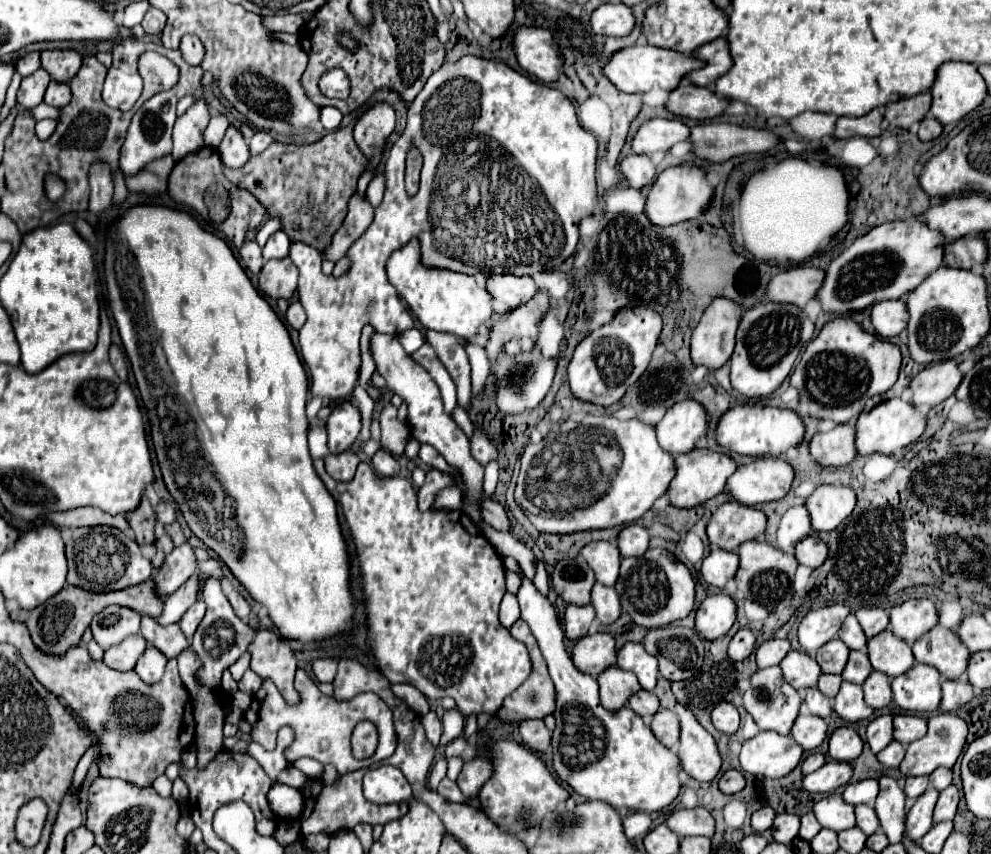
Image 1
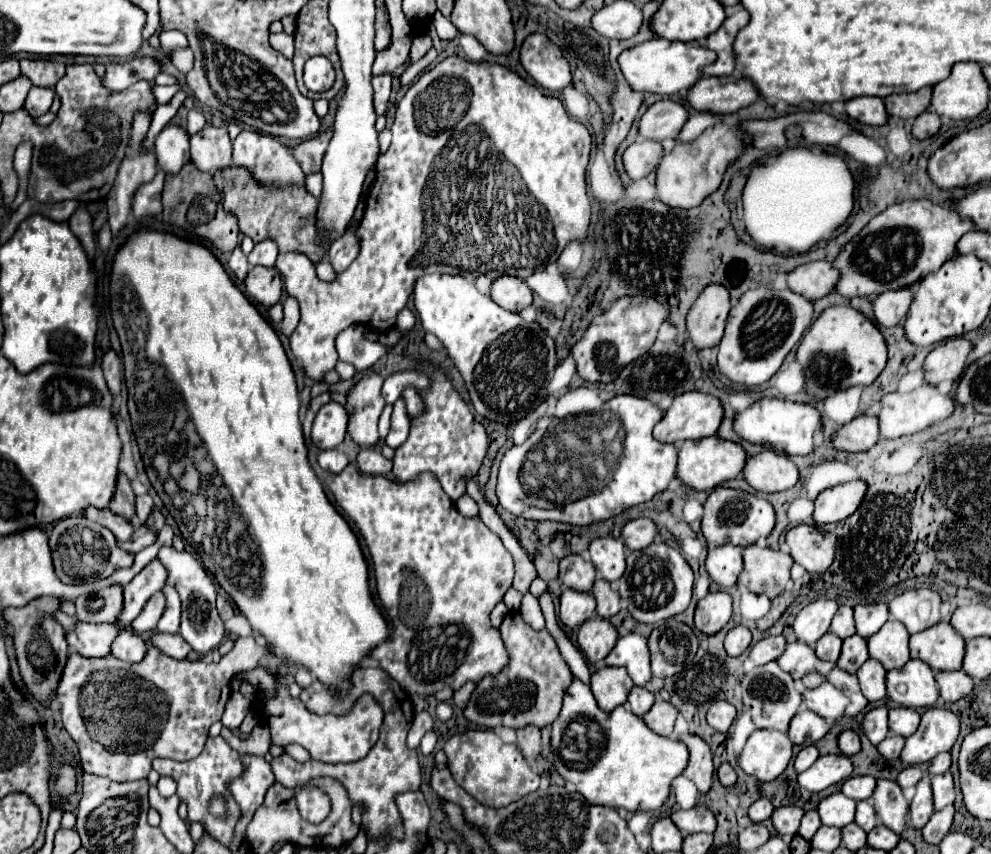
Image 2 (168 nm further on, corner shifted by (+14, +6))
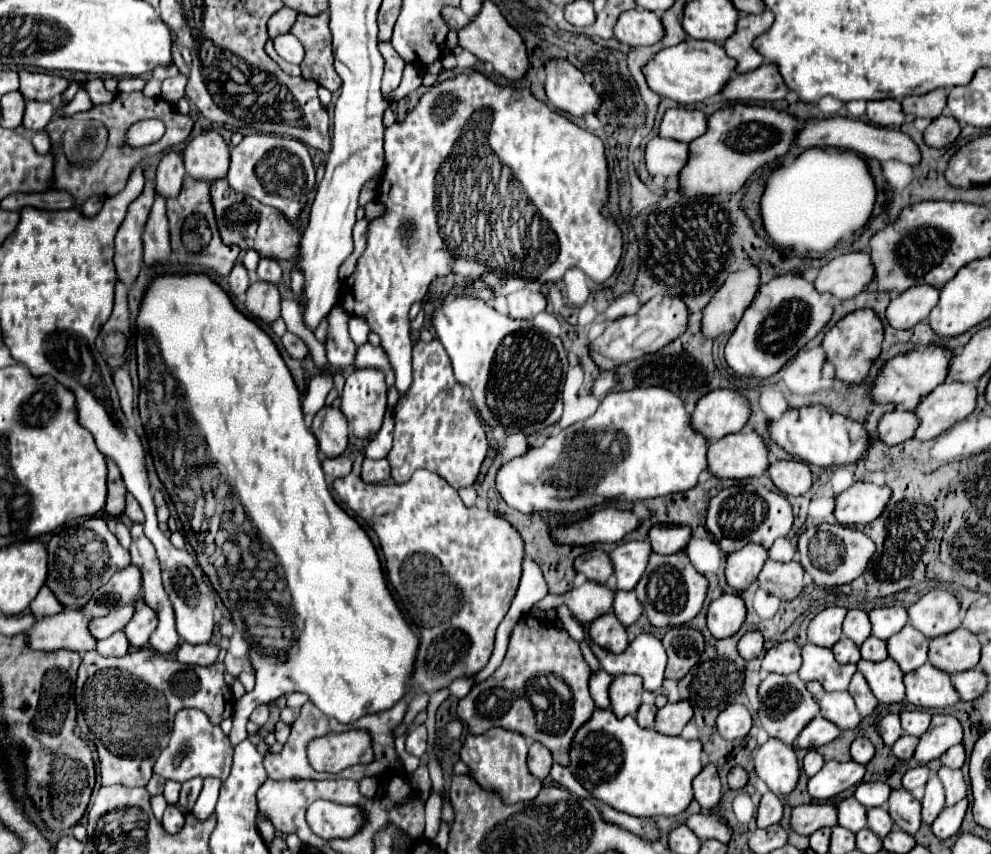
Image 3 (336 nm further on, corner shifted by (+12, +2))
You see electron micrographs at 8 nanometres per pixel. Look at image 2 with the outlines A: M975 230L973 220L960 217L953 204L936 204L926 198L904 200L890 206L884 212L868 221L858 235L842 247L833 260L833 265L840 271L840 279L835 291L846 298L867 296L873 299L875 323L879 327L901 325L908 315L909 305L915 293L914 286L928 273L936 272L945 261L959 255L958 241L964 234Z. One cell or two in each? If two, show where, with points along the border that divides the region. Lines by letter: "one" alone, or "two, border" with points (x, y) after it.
A: two, border (913, 287), (907, 286), (884, 291), (873, 299)

